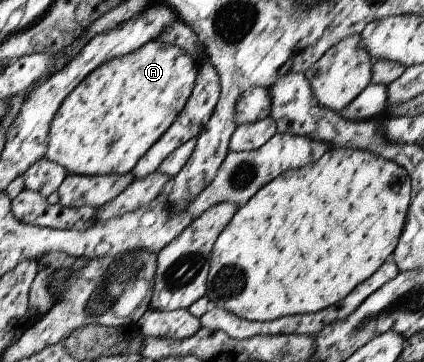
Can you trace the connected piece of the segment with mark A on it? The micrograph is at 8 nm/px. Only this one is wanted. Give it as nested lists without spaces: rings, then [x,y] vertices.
[[[158,40],[101,64],[71,90],[56,111],[45,157],[63,166],[70,175],[130,173],[189,102],[197,67],[179,46]]]

